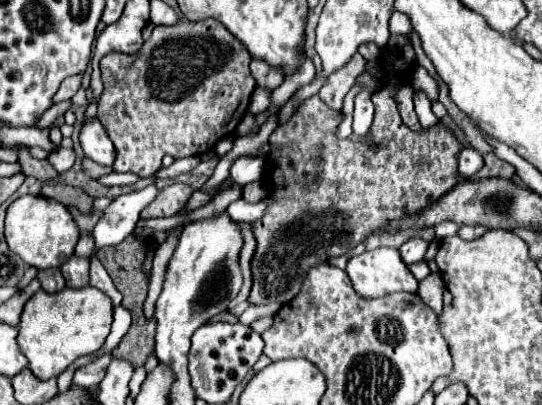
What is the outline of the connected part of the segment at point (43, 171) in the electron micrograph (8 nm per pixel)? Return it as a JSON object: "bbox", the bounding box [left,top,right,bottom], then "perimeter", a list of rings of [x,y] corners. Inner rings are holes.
{"bbox":[19,150,59,180],"perimeter":[[[21,150],[19,154],[19,164],[23,168],[25,176],[33,176],[37,180],[55,180],[59,172],[49,164],[49,160],[35,160],[29,156],[29,150]]]}

